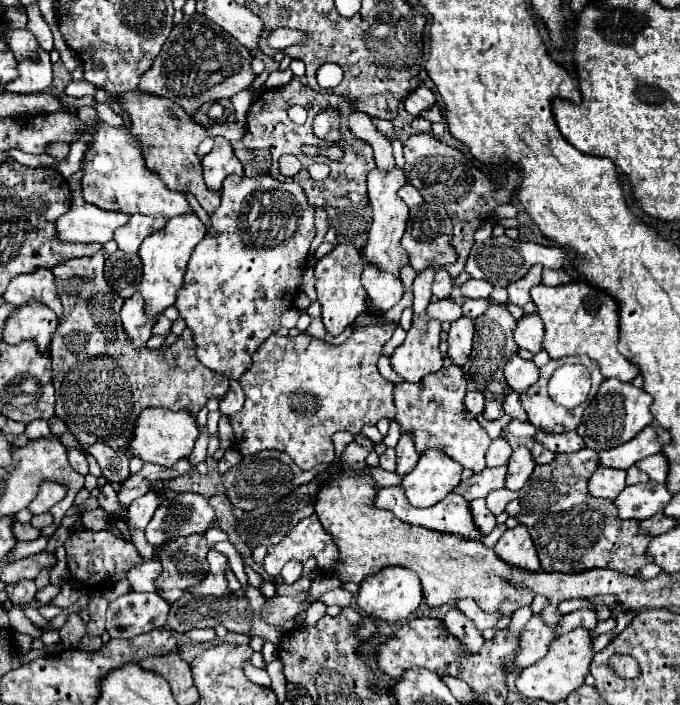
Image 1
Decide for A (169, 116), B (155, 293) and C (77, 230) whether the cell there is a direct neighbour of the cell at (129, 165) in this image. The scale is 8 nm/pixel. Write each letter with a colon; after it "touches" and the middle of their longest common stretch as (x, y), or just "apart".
A: touches (148, 167)
B: touches (180, 214)
C: touches (103, 208)

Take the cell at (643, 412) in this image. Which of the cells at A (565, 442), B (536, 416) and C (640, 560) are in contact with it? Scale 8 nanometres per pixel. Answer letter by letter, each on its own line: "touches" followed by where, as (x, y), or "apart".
A: touches (581, 437)
B: touches (580, 418)
C: touches (592, 449)

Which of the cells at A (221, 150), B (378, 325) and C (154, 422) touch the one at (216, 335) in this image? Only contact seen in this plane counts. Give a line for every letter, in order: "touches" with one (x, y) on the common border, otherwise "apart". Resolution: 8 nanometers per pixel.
A: touches (227, 176)
B: touches (253, 355)
C: apart

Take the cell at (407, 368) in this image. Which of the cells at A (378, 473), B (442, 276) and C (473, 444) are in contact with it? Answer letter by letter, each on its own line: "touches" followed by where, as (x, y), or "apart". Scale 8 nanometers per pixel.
A: apart
B: touches (432, 283)
C: touches (423, 377)

